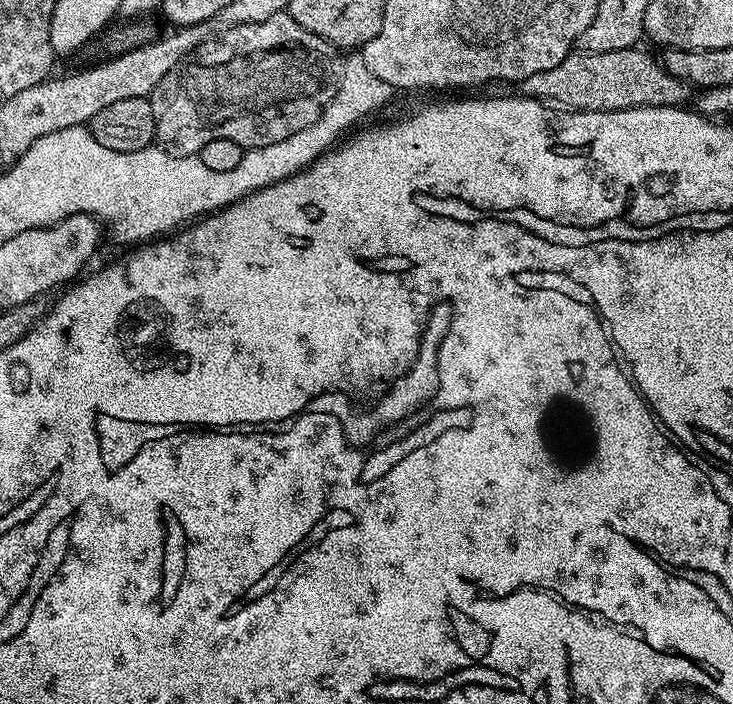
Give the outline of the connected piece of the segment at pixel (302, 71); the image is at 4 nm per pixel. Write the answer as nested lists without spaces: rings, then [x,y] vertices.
[[[287,11],[274,14],[262,22],[239,24],[233,28],[223,29],[219,34],[213,35],[197,46],[190,55],[183,56],[166,74],[166,78],[162,78],[162,82],[158,82],[158,86],[153,90],[150,99],[156,123],[155,143],[175,156],[195,156],[200,153],[202,146],[206,146],[206,142],[214,142],[214,138],[226,138],[245,150],[274,146],[274,142],[282,142],[285,138],[290,138],[290,134],[298,134],[298,130],[306,130],[306,126],[310,126],[310,122],[318,122],[324,105],[331,102],[338,90],[344,73],[344,62],[345,57],[342,55],[341,49],[326,38],[318,38],[318,34],[310,34],[310,30],[298,26],[298,22],[294,22],[294,18],[289,16]]]

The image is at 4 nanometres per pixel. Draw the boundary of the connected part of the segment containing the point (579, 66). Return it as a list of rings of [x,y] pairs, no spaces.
[[[637,46],[626,50],[610,50],[606,54],[573,50],[569,56],[562,58],[562,62],[558,62],[558,66],[554,66],[554,70],[519,81],[519,95],[535,96],[561,109],[577,112],[613,112],[623,108],[687,105],[689,85],[674,78],[674,74],[665,70],[657,57],[655,60],[642,49]]]

